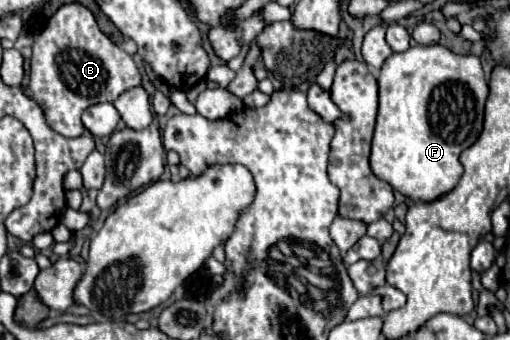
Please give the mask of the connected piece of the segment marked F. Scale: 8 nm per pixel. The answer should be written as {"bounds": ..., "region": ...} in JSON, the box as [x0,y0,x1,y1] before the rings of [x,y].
{"bounds":[372,45,488,201],"region":[[[416,45],[404,53],[392,53],[378,75],[380,107],[372,139],[372,173],[390,183],[412,201],[436,201],[456,187],[462,177],[460,153],[468,149],[482,133],[484,103],[488,83],[478,57],[462,57],[442,45]]]}

